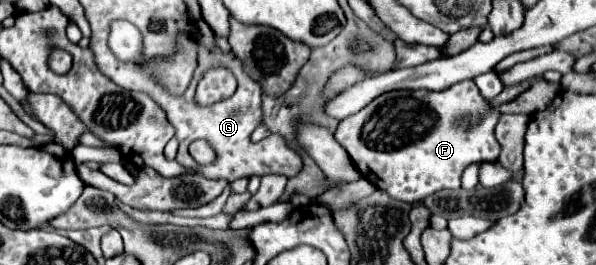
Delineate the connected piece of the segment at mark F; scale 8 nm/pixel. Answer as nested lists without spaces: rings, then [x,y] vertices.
[[[474,81],[456,83],[446,91],[390,91],[388,95],[376,97],[362,111],[340,121],[334,137],[348,151],[350,159],[362,173],[362,177],[376,177],[374,183],[380,183],[384,191],[404,203],[420,203],[426,197],[442,189],[461,187],[464,169],[480,162],[494,162],[500,155],[500,145],[494,137],[494,127],[500,119],[500,113],[480,95]]]

